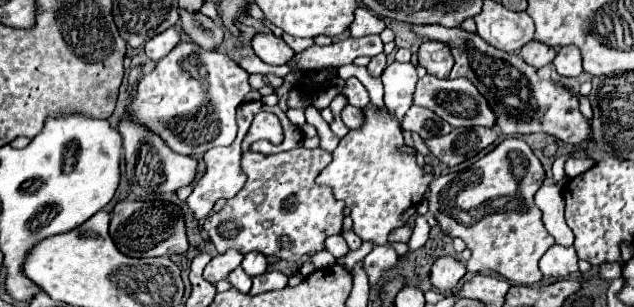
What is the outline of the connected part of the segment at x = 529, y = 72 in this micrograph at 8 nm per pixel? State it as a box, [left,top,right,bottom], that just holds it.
[412,26,592,144]

